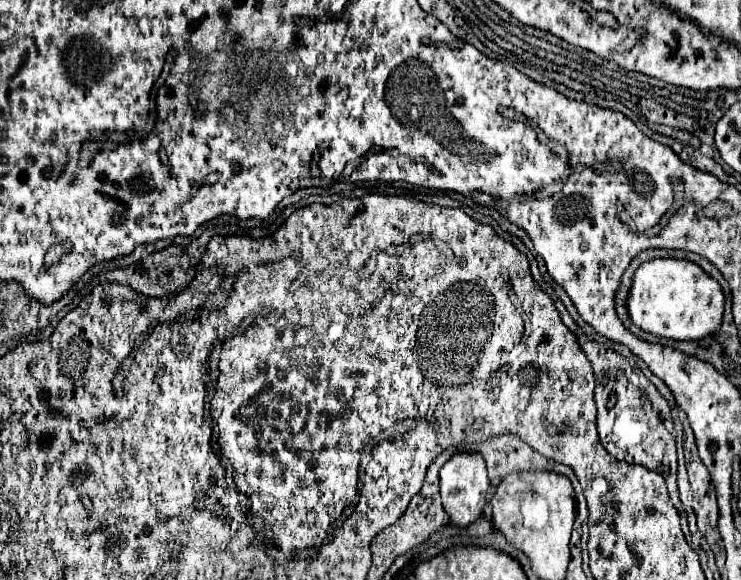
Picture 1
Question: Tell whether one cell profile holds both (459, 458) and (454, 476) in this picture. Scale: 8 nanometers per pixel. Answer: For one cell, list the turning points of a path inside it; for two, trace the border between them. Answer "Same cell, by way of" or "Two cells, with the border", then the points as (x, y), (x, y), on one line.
Same cell, by way of (449, 469)

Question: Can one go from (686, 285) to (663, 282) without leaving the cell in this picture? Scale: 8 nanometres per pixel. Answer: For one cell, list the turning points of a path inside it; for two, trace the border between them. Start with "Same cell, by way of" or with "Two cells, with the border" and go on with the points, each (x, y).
Same cell, by way of (674, 285)

